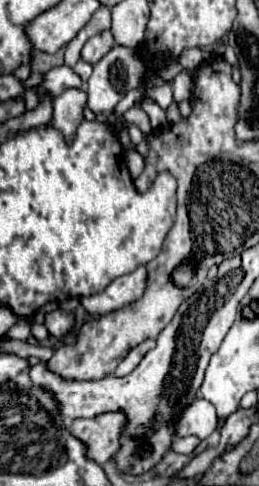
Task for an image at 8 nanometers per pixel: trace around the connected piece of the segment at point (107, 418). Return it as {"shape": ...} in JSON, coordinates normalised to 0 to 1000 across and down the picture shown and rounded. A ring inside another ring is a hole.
{"shape":[[[394,850],[355,862],[286,862],[270,891],[340,916],[340,940],[378,957],[456,932],[456,903],[486,879],[486,850]]]}

